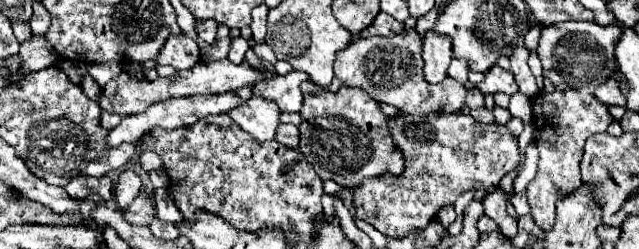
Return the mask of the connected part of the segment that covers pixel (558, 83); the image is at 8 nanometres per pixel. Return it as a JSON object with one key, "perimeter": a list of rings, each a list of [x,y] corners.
{"perimeter":[[[574,21],[574,23],[556,23],[550,27],[542,29],[542,37],[538,43],[538,57],[542,61],[542,75],[552,81],[554,93],[540,93],[532,103],[534,103],[534,127],[536,127],[536,139],[534,143],[540,149],[540,163],[538,163],[538,173],[536,177],[528,183],[528,203],[532,207],[532,219],[542,231],[550,231],[554,225],[554,215],[556,215],[556,199],[562,199],[570,191],[580,187],[580,159],[584,153],[584,141],[594,135],[594,133],[604,133],[608,125],[614,121],[612,115],[608,113],[608,107],[604,103],[598,103],[594,99],[592,91],[606,79],[606,75],[616,73],[616,59],[614,59],[614,43],[620,35],[618,25],[610,27],[598,27],[598,23],[584,23],[584,21]]]}

